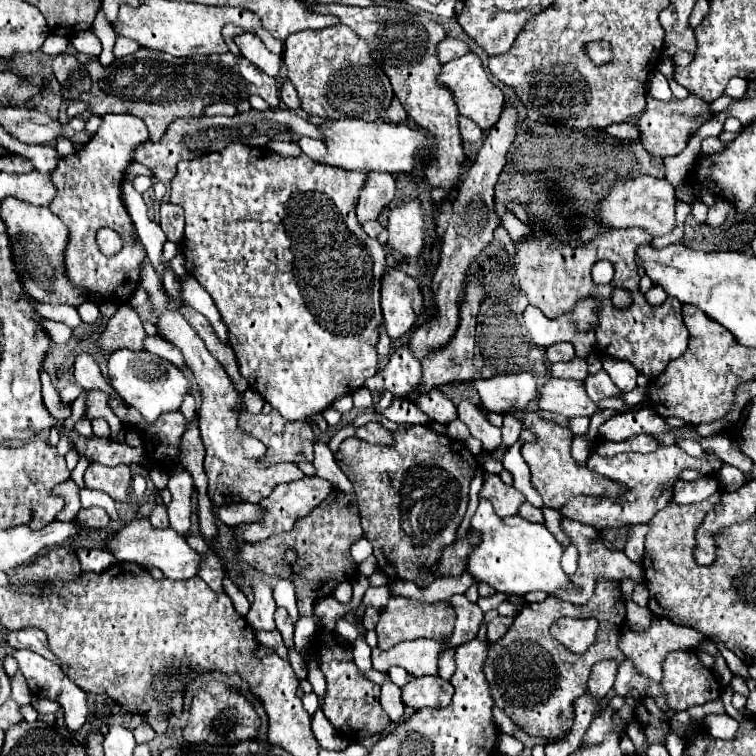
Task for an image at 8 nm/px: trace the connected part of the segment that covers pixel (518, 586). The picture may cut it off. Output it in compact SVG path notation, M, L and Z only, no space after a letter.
M480 499L478 511L470 521L470 531L480 537L480 543L470 551L466 561L466 571L472 575L474 583L468 587L466 597L476 603L479 599L478 583L488 583L496 591L526 595L530 591L554 593L556 589L574 589L570 577L560 567L562 545L552 537L552 533L544 525L528 523L520 515L500 519L490 501Z

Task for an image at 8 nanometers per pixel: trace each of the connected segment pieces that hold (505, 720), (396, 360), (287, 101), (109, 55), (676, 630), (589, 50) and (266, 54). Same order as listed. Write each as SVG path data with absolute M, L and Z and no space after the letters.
M494 705L492 711L494 711L494 723L498 723L500 731L512 735L512 731L514 731L514 723L512 723L512 719L510 719L510 717L500 709L500 707L496 707L496 705Z
M402 345L390 355L388 365L374 377L366 379L366 385L362 387L368 389L370 393L374 391L382 393L384 389L388 389L396 397L408 397L410 393L418 391L420 377L422 377L422 371L420 371L418 359L414 359L410 345Z
M284 79L284 81L282 81L282 85L280 85L280 99L282 99L282 103L284 103L288 109L300 111L300 99L298 99L296 89L294 89L294 85L290 83L290 79Z
M100 8L93 21L91 30L102 43L100 65L102 67L110 67L114 63L113 47L117 39L117 34Z
M654 617L650 629L644 631L644 633L634 633L630 629L622 629L620 639L618 639L618 647L626 657L632 659L632 663L636 665L636 669L640 673L644 673L646 677L660 683L662 681L662 659L666 657L666 653L682 651L682 649L696 649L698 643L702 643L704 639L708 639L708 637L690 629L690 627L678 627L678 625L670 623L670 619Z
M606 41L586 43L584 51L586 51L586 55L592 59L592 63L594 63L594 65L606 65L606 63L610 63L612 51L610 51L610 45L608 45Z
M242 33L234 37L234 43L238 45L242 57L246 57L250 63L254 63L260 71L264 71L270 77L276 77L280 73L282 59L266 49L266 45L256 37L254 33Z

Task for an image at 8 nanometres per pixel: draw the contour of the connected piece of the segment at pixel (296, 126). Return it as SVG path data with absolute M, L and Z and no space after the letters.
M268 109L268 111L246 111L236 113L232 117L182 117L176 119L164 133L164 137L158 143L146 141L142 147L134 149L134 161L148 167L154 177L162 183L170 183L170 179L176 175L178 161L196 159L206 153L222 151L230 143L242 143L246 147L264 147L268 141L294 141L298 137L312 137L322 139L322 133L314 123L308 123L304 117L298 117L292 111L282 109Z

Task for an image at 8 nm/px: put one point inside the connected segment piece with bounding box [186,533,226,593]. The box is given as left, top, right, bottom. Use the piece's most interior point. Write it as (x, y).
(212, 571)

